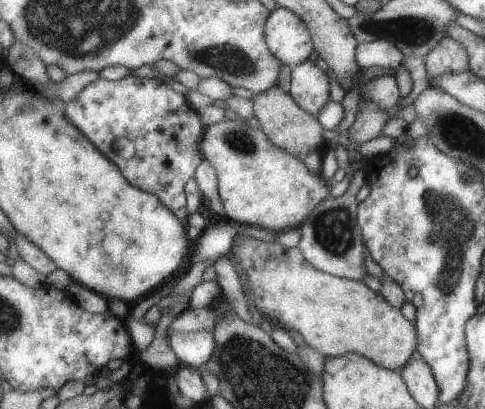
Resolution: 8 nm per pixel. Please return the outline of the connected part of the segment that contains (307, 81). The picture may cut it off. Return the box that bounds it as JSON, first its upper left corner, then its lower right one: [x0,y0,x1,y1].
[290,59,331,117]

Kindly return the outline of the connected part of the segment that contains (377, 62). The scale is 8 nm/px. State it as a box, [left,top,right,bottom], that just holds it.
[355,38,405,69]

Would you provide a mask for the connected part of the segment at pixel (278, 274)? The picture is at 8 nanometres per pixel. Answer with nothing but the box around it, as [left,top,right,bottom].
[227,237,418,372]

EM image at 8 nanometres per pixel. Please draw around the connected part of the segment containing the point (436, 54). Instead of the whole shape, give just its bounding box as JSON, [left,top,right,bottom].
[424,37,469,78]

